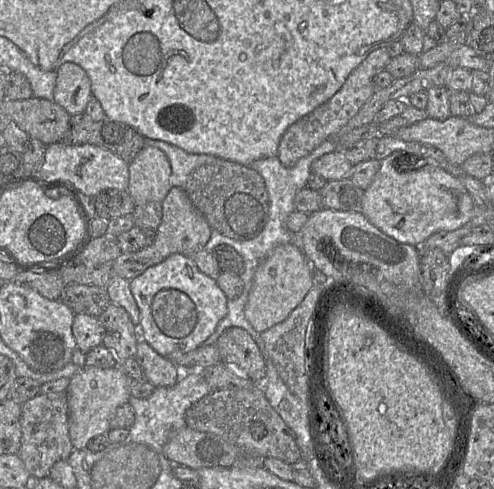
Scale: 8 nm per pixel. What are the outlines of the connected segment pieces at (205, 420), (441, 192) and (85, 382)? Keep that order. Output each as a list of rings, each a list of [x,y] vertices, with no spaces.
[[[262,385],[237,390],[213,390],[195,402],[185,413],[186,427],[214,434],[241,447],[253,449],[263,457],[273,457],[287,464],[301,459],[294,432],[268,402]]]
[[[395,151],[381,160],[372,183],[364,190],[362,213],[386,235],[401,243],[420,247],[435,232],[453,231],[468,224],[473,217],[474,203],[458,177],[439,166],[423,165],[416,168],[415,158],[407,152]]]
[[[120,366],[82,367],[70,379],[67,388],[68,429],[74,449],[86,449],[94,437],[106,434],[116,410],[128,403],[131,379]]]

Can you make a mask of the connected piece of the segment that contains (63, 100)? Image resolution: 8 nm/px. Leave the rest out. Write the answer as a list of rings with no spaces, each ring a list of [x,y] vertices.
[[[66,62],[56,72],[54,102],[71,116],[84,113],[92,97],[91,81],[85,70],[76,63]]]

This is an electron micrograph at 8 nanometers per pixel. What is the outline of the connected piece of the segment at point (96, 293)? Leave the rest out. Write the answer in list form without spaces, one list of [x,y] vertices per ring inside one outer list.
[[[67,284],[59,301],[68,306],[75,314],[100,316],[112,303],[105,287]]]

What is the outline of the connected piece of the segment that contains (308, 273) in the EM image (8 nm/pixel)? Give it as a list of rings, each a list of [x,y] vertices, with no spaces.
[[[297,243],[279,245],[268,254],[255,272],[244,310],[246,319],[258,333],[284,321],[301,303],[314,285],[313,269]]]

